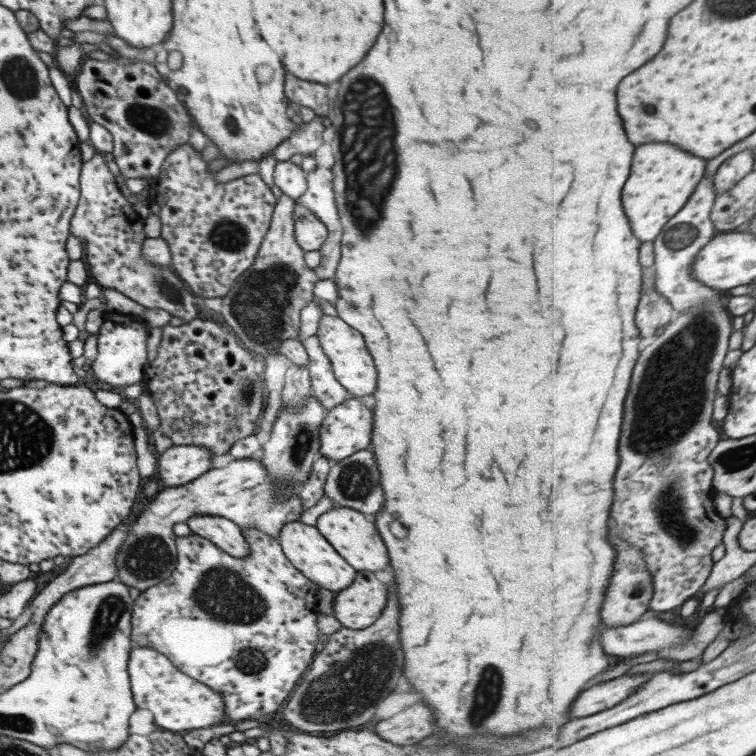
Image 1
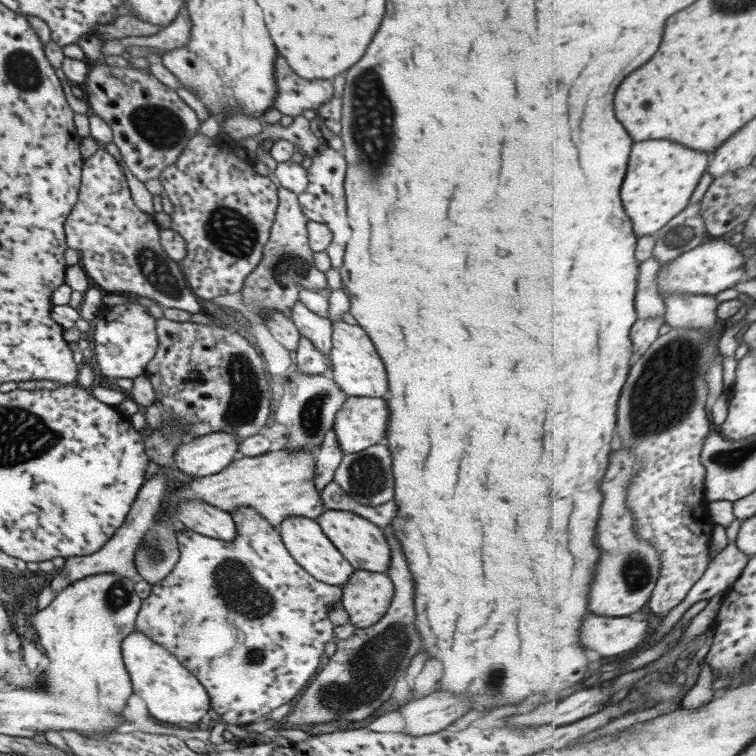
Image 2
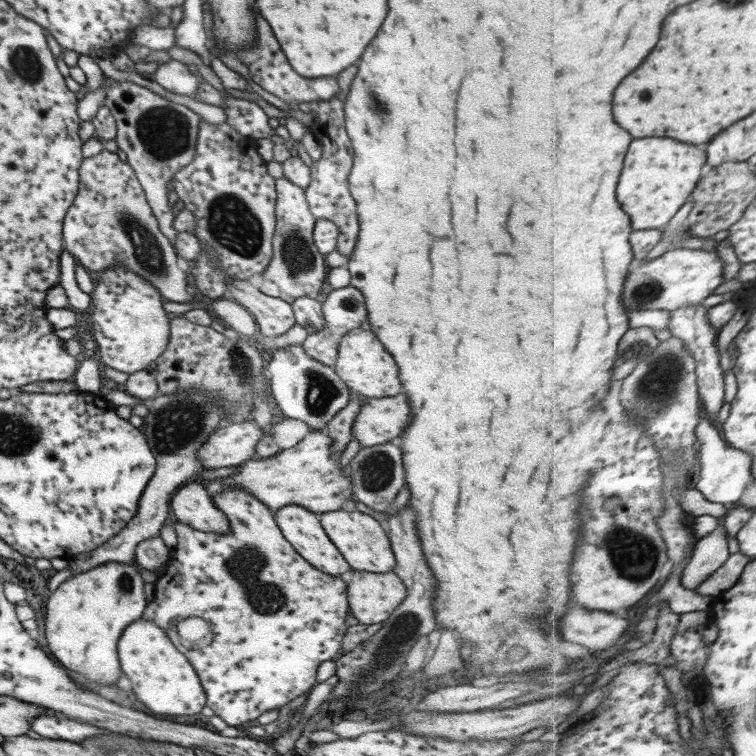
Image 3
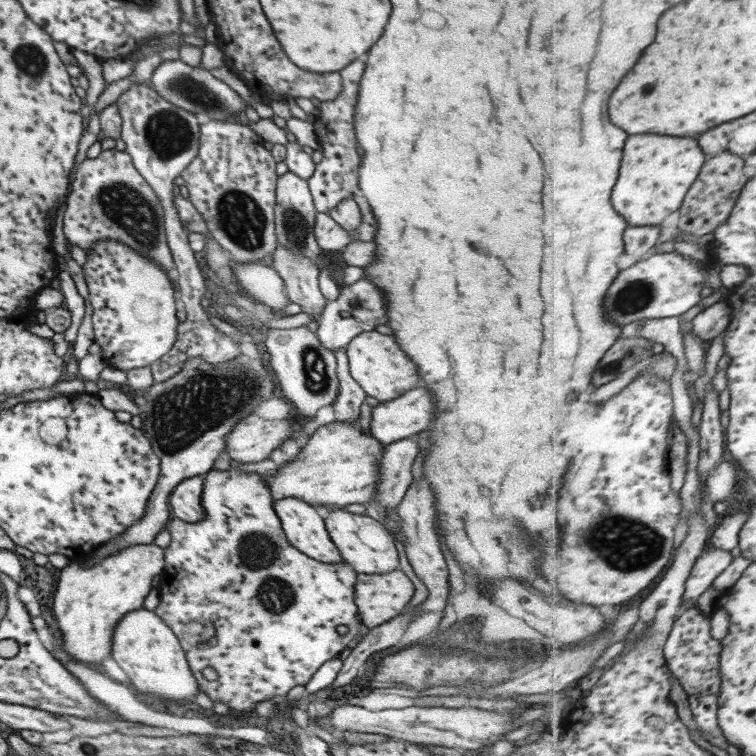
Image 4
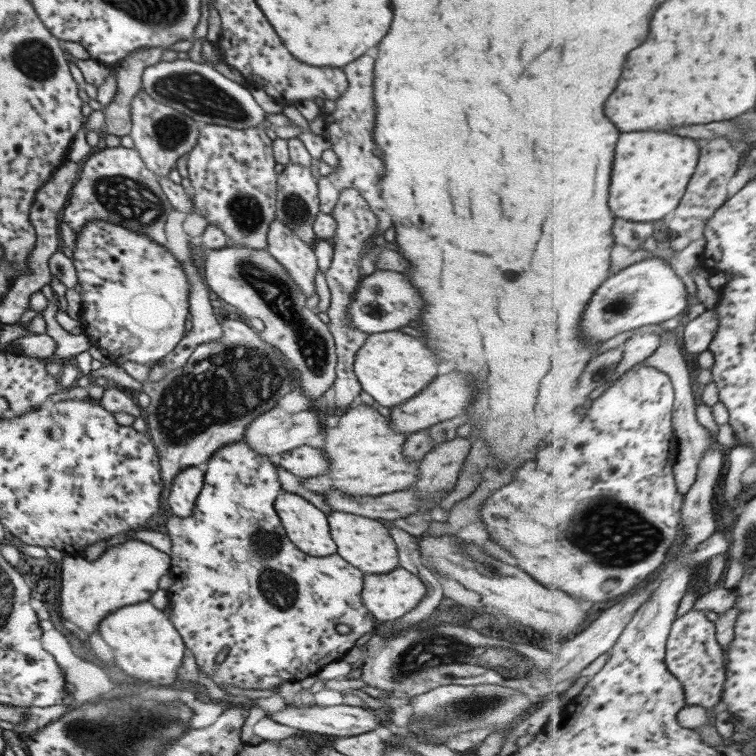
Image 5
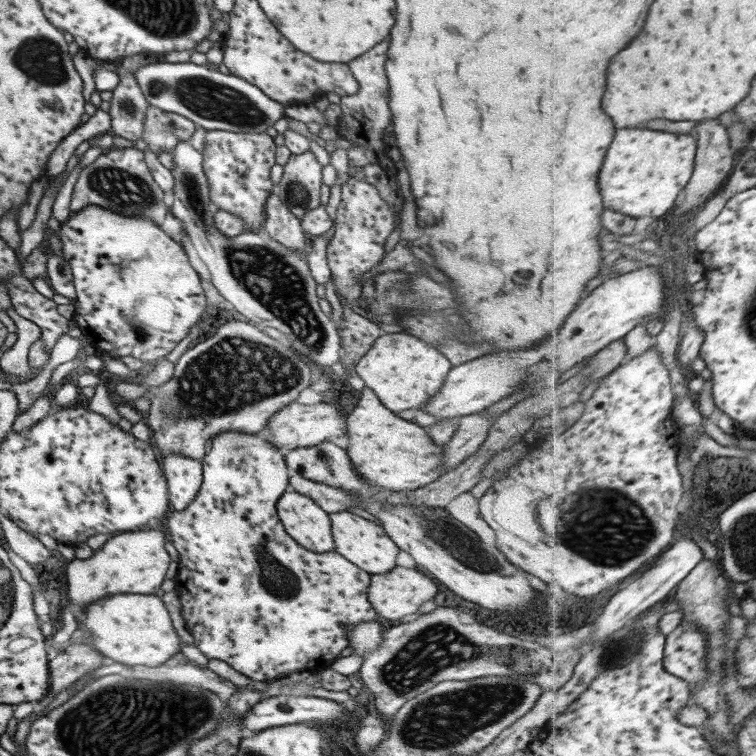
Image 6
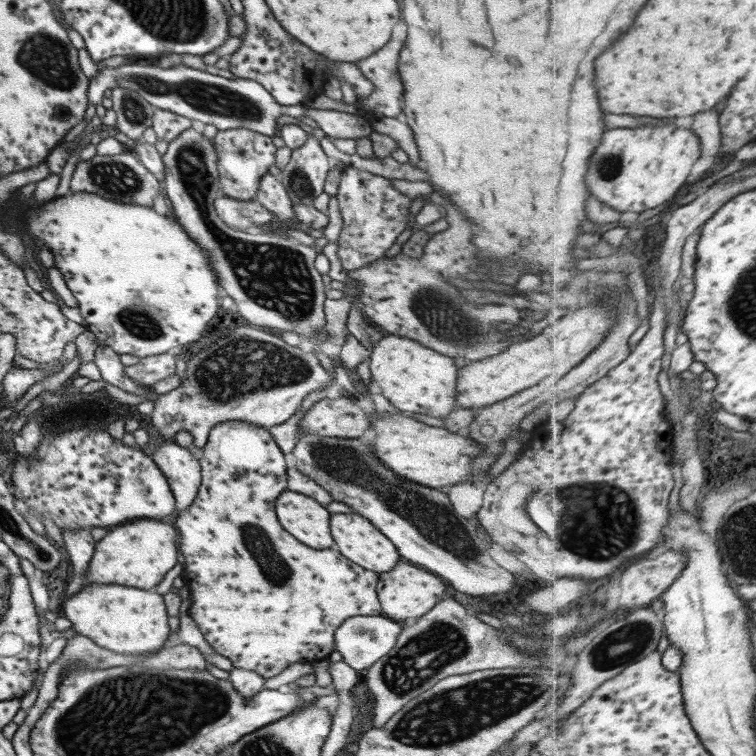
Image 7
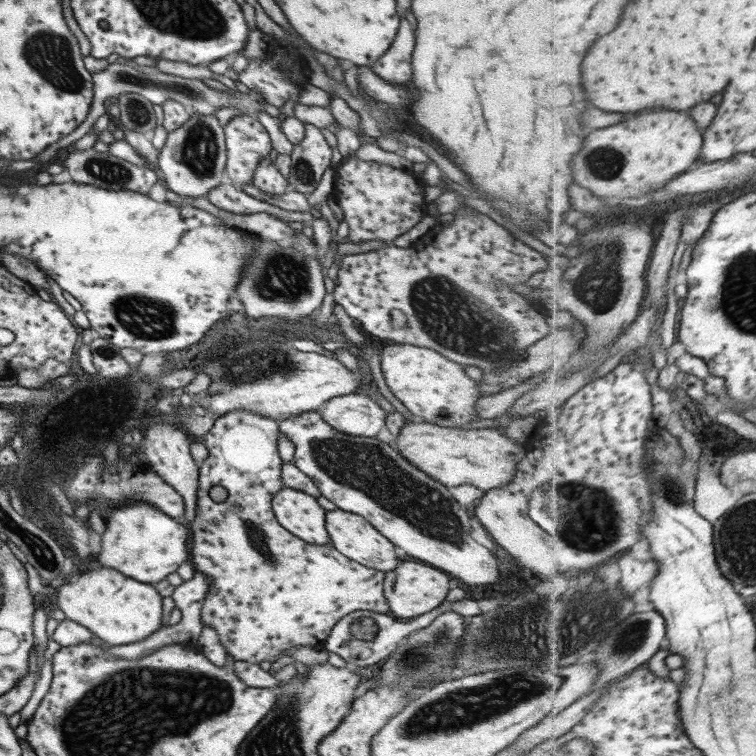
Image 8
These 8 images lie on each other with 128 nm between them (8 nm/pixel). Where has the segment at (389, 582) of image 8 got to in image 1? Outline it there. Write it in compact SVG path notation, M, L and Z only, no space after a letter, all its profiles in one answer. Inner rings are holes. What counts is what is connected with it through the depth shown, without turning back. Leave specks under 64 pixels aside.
M356 571L353 582L334 597L334 617L342 627L361 630L372 625L386 605L386 587L369 571Z

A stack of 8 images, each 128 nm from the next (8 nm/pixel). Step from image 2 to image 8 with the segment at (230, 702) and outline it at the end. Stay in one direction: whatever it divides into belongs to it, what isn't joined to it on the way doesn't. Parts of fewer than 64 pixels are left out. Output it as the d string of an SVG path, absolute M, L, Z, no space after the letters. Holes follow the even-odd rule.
M237 409L230 410L228 413L218 416L214 420L212 428L203 435L203 445L209 453L198 468L195 517L193 517L193 521L189 521L190 556L188 561L193 563L194 571L202 572L209 581L209 585L207 585L207 595L205 595L200 610L201 624L215 629L224 651L227 655L233 657L235 661L247 661L258 664L259 662L263 662L263 660L267 660L267 662L273 663L277 658L282 656L281 652L283 652L283 650L293 648L293 646L308 646L315 650L321 650L323 649L324 638L327 638L333 625L342 616L354 610L370 610L371 612L381 614L388 613L388 604L386 599L383 598L383 592L381 590L384 572L370 569L358 562L349 560L346 556L337 552L329 542L324 545L309 544L293 536L289 531L284 530L275 521L270 502L273 495L283 488L283 484L281 483L281 466L283 463L278 456L275 443L277 442L277 434L279 433L278 424L272 418L264 417L248 410ZM213 486L220 486L225 489L227 496L224 501L217 503L208 496L208 490Z

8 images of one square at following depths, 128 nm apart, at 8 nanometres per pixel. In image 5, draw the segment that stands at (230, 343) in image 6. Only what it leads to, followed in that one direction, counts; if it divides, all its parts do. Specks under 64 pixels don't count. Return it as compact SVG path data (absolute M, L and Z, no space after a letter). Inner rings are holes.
M239 320L220 321L220 326L222 327L222 333L216 341L209 341L208 343L197 345L180 367L165 373L159 381L145 380L141 384L140 391L147 394L150 400L149 404L142 410L142 417L146 424L145 433L152 440L152 443L155 446L155 451L157 452L158 464L160 467L161 491L167 490L167 488L169 490L173 478L181 472L181 469L202 468L205 462L207 462L217 450L221 449L221 446L227 446L229 443L241 441L242 438L244 438L246 426L254 418L257 418L260 414L273 408L275 404L277 404L279 398L285 396L287 392L294 390L298 386L298 380L286 365L285 357L277 350L277 348L271 346L268 342L261 340L259 332L252 329L250 326L245 326L245 324L239 322Z

